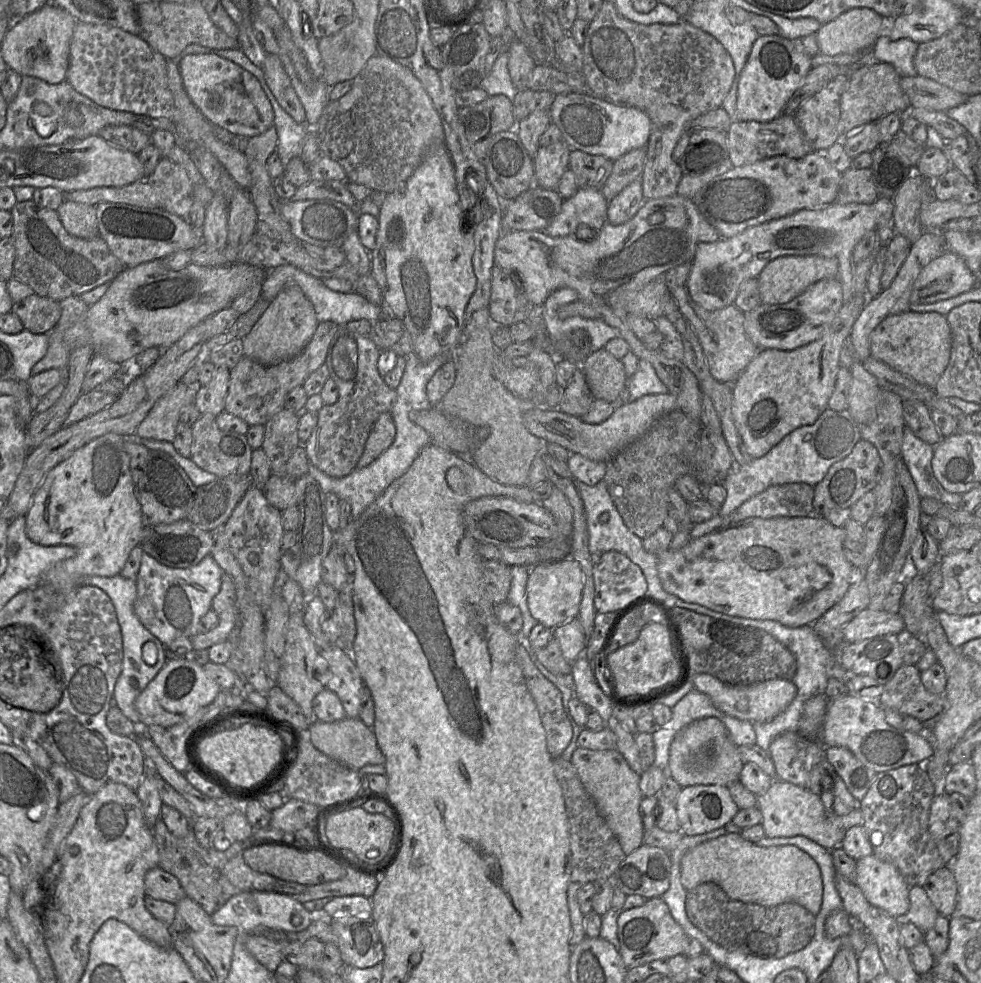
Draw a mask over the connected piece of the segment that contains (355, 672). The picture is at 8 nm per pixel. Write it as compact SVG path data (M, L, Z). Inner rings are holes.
M332 645L321 650L320 656L329 666L329 673L324 675L325 688L339 697L346 718L359 718L365 685L351 652Z

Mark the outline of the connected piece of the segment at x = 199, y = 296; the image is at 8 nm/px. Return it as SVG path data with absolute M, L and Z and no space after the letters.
M153 260L135 267L125 268L110 282L108 290L101 299L89 306L87 327L80 322L68 329L58 329L55 326L48 333L47 352L32 367L32 375L49 369L59 369L62 372L67 372L70 353L84 345L92 345L94 353L101 353L109 360L120 364L120 366L123 362L135 358L147 348L167 349L180 340L191 328L229 306L253 284L263 282L268 271L242 262L212 267L189 263L179 271L172 271L162 263L162 260Z

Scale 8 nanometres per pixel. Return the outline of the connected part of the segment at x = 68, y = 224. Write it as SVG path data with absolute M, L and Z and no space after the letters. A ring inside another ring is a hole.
M65 199L57 213L70 235L83 239L92 239L98 235L95 206Z

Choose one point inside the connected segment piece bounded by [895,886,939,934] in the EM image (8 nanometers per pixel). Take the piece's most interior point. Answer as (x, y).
(922, 913)

